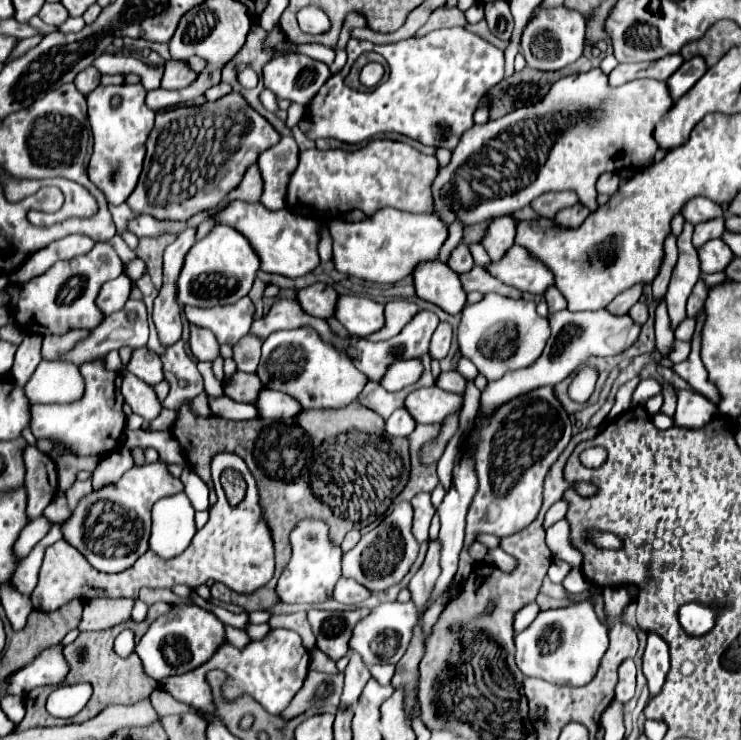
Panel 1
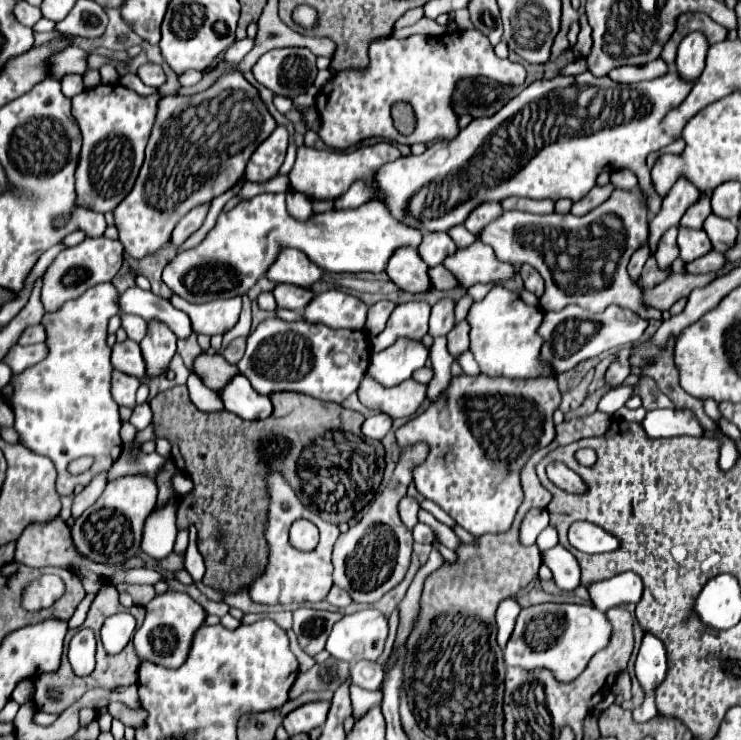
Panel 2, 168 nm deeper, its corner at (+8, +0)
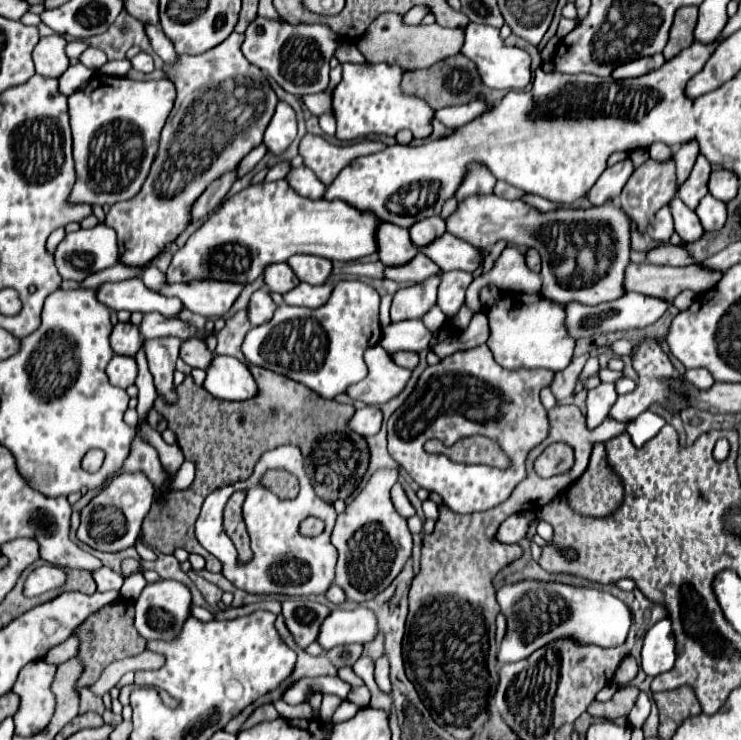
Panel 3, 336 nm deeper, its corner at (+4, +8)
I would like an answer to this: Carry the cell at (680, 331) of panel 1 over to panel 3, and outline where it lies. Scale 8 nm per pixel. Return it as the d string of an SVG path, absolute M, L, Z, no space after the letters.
M649 262L629 264L625 268L625 292L639 292L655 298L667 298L672 303L673 298L681 290L695 290L701 294L715 286L723 278L723 272L705 268L701 264L693 266L651 266Z

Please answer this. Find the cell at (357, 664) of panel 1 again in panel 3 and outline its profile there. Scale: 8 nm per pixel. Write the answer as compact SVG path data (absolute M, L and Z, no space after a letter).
M361 686L361 688L353 688L351 694L349 694L349 702L355 702L355 704L369 704L369 690L367 686Z

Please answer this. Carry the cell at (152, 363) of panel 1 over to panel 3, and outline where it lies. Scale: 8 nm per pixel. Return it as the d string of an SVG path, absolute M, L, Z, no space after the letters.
M117 322L113 326L113 332L109 336L111 348L115 354L123 354L123 356L135 356L141 344L141 334L139 328L131 322Z

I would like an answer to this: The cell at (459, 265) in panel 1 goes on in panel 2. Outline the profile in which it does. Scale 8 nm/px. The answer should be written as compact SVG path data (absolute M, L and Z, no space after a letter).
M425 234L419 246L419 254L429 268L443 264L443 260L453 256L455 252L457 252L457 246L449 234Z

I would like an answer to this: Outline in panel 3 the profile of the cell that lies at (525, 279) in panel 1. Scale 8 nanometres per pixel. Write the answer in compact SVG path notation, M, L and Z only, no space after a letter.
M443 234L431 244L419 248L429 260L433 260L443 272L449 270L467 270L475 272L479 268L479 250L469 242L459 242L453 234Z

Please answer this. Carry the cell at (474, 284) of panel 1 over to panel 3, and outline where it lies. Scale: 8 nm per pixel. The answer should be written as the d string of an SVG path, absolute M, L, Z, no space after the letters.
M417 254L413 260L409 260L407 264L401 266L385 266L383 274L389 280L395 282L405 282L405 284L415 284L415 282L423 282L425 278L429 278L431 274L439 274L441 270L427 258L423 258L423 254Z

